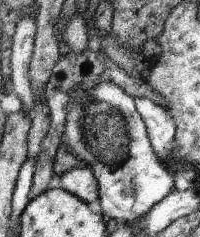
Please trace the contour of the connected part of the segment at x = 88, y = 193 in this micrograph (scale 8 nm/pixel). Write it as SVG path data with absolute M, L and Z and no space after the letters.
M77 167L55 177L54 184L80 197L81 200L95 202L99 199L98 182L90 169Z

